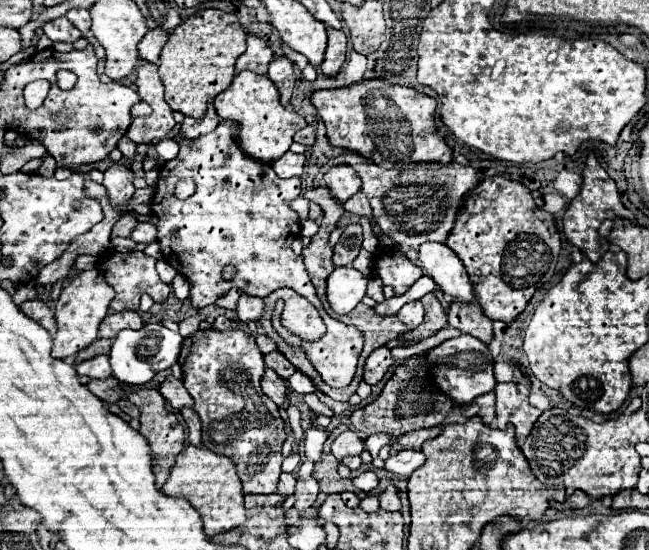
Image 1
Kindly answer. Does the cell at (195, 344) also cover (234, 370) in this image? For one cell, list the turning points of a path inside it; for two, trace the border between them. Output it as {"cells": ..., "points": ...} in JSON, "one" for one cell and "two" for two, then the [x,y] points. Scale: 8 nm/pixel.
{"cells":"one","points":[[216,364]]}

